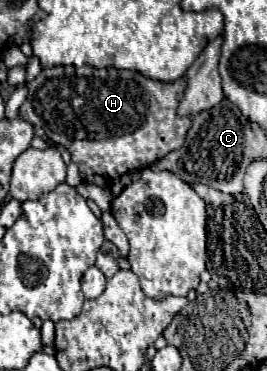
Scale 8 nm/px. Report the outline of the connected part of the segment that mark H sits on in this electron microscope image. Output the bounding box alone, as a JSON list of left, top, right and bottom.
[20,66,190,186]

